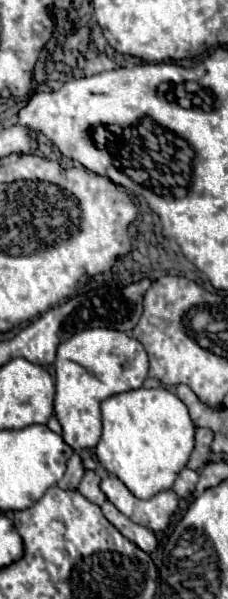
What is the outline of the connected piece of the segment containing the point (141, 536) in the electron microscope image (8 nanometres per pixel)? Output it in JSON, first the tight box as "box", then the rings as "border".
{"box":[102,501,156,553],"border":[[[106,501],[106,503],[102,505],[102,513],[106,515],[106,519],[108,519],[126,539],[130,539],[130,541],[132,541],[134,545],[138,545],[142,551],[152,553],[152,551],[156,549],[156,535],[154,535],[150,529],[146,529],[146,527],[142,527],[142,525],[130,521],[130,519],[126,519],[126,515],[122,515],[110,501]]]}

